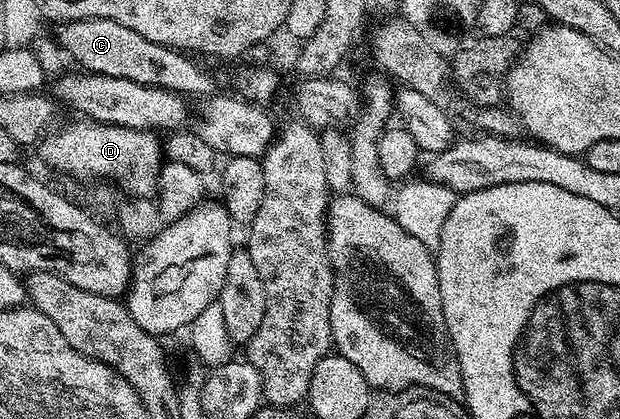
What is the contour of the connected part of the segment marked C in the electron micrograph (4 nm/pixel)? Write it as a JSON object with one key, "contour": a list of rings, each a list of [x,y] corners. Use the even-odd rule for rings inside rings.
{"contour":[[[87,18],[74,22],[62,22],[56,27],[55,39],[63,48],[71,52],[76,65],[82,71],[103,76],[119,76],[127,80],[135,80],[144,86],[158,86],[164,90],[174,90],[182,96],[201,94],[209,96],[214,93],[217,82],[209,70],[204,70],[197,62],[192,62],[188,53],[172,50],[170,46],[155,44],[139,36],[139,32],[131,32],[131,28],[123,28],[123,24],[115,24],[115,20]]]}

